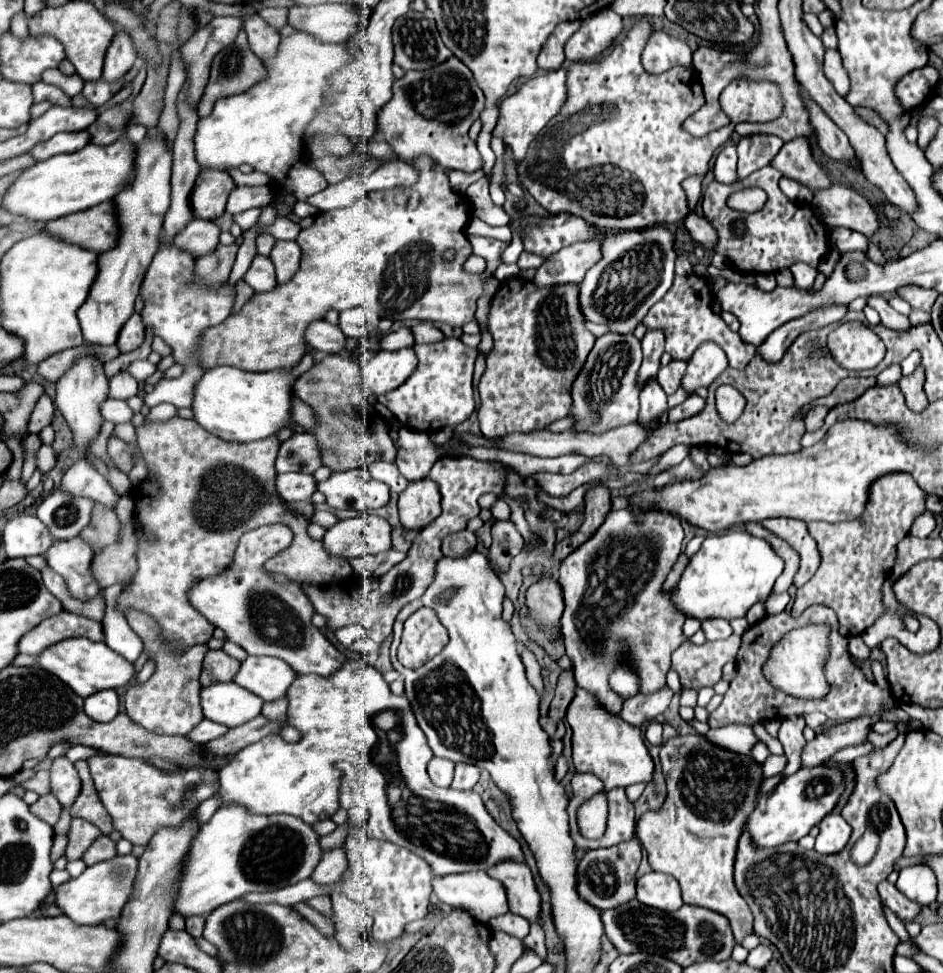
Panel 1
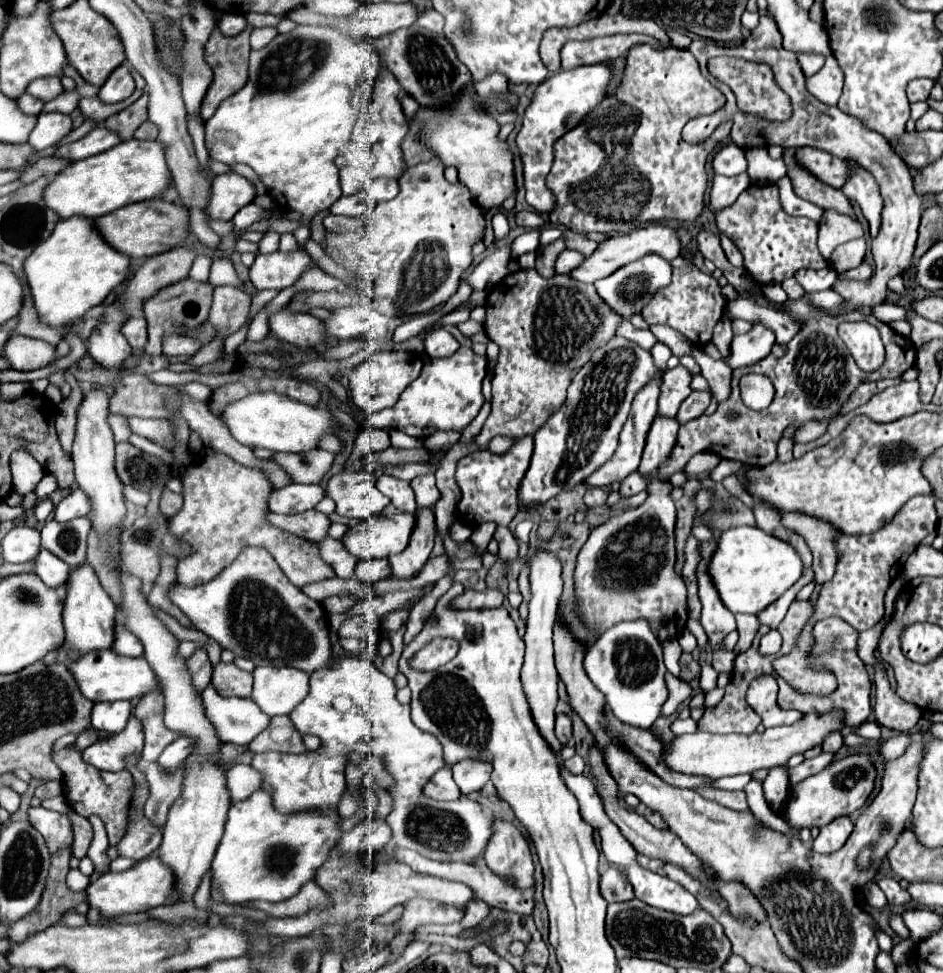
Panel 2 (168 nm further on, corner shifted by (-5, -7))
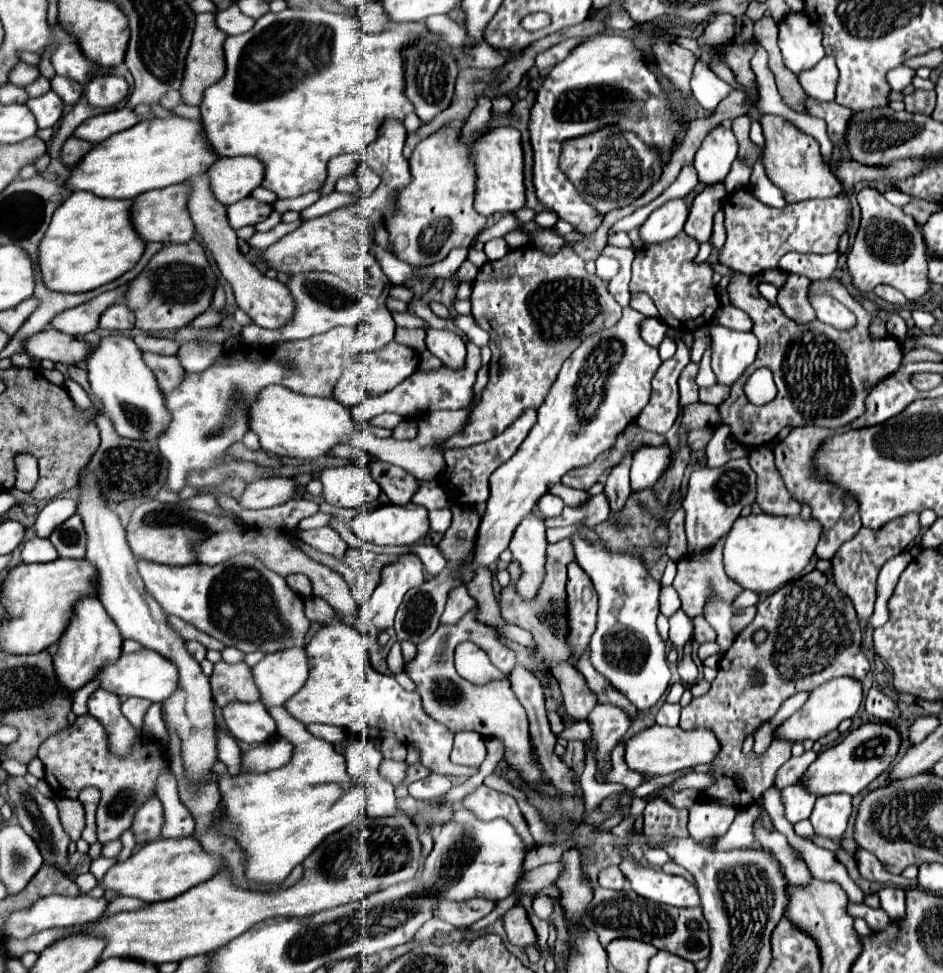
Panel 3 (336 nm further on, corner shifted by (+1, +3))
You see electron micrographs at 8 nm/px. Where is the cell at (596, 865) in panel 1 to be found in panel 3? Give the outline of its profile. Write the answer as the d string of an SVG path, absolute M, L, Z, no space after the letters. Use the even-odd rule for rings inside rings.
M609 866L609 868L601 870L601 874L599 874L599 886L613 888L613 890L623 890L625 876L621 874L621 870L617 866Z

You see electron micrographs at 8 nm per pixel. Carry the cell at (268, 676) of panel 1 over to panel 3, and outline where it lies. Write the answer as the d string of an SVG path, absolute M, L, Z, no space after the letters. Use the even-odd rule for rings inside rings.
M289 648L277 654L267 654L251 670L261 692L261 702L267 706L279 706L303 688L309 664L305 648Z

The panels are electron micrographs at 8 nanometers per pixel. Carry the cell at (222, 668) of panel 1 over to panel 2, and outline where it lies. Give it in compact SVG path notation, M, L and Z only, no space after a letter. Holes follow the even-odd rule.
M219 662L217 666L213 666L211 684L215 686L215 690L221 696L243 696L243 698L249 698L251 696L253 676L249 672L237 668L233 662L229 662L229 664Z

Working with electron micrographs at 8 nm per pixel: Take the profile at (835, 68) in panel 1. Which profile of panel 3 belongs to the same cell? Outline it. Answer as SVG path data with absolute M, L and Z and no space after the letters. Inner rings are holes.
M825 56L813 70L805 70L799 74L799 82L803 90L807 92L809 98L821 100L821 102L831 102L835 100L835 90L837 90L837 80L839 80L839 70L833 62L833 58Z

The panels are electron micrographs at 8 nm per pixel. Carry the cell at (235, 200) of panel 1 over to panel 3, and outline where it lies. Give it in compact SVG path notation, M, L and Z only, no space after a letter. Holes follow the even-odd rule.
M247 196L247 198L227 206L227 218L229 218L229 224L233 230L239 230L243 226L255 226L255 224L263 222L271 212L273 212L271 204L259 202L253 196Z

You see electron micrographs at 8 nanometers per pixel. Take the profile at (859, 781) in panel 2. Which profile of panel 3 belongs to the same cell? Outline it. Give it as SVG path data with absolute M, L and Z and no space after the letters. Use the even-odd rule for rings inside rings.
M867 722L861 724L859 728L851 730L839 744L825 748L817 760L807 768L803 774L805 786L809 786L809 792L815 796L819 794L835 794L835 792L845 792L845 794L859 794L863 788L867 788L881 772L889 768L889 764L897 758L901 746L901 734L895 726L887 722Z

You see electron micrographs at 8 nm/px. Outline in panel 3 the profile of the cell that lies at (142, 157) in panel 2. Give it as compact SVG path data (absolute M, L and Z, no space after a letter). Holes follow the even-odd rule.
M183 116L143 120L97 144L73 168L69 190L87 190L99 198L135 198L153 188L185 182L193 178L193 174L205 174L215 160L217 154L205 140L205 126L201 120Z

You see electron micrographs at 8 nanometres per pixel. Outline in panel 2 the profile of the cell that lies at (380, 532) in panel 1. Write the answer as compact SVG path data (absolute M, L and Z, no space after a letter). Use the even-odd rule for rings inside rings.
M413 514L371 516L355 528L347 530L347 534L343 536L343 546L357 560L389 558L403 552L409 542L413 524Z

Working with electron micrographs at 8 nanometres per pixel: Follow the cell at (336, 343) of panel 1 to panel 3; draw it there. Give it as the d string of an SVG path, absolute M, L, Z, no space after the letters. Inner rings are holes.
M207 174L193 176L189 180L193 186L193 192L189 196L189 212L195 222L195 230L199 236L203 236L203 242L211 250L223 278L231 284L235 292L237 306L257 324L263 328L277 328L283 326L289 320L289 314L293 314L293 298L289 298L289 290L285 290L285 284L279 280L271 280L265 274L261 274L241 252L237 246L237 234L227 222L227 208L213 198L213 192L209 190L209 178Z

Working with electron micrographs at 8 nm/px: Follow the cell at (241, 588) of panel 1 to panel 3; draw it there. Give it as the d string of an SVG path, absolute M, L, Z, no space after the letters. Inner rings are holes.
M239 554L223 564L167 566L137 558L137 570L147 592L159 602L167 616L177 616L197 630L233 646L241 652L263 650L267 654L303 646L309 620L303 614L303 600L285 582L251 554Z

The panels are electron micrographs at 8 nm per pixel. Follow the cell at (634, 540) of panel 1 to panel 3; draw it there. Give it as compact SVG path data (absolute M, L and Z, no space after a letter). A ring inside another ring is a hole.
M641 446L633 454L633 464L631 464L631 488L633 492L651 488L663 470L669 466L671 454L669 446L659 446L659 448L649 448Z

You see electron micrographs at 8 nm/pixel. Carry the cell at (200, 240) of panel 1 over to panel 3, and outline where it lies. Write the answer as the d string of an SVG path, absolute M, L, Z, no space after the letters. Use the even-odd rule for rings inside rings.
M127 286L103 292L97 298L93 298L93 300L81 304L81 306L63 310L61 314L57 314L51 320L51 328L59 330L59 332L65 332L69 336L83 336L87 332L93 332L97 328L97 322L99 322L99 316L103 314L103 310L107 306L111 306L113 302L121 300L125 288Z

